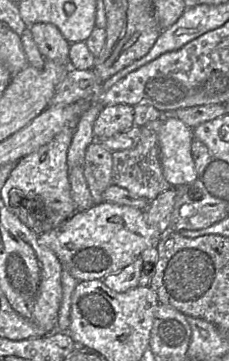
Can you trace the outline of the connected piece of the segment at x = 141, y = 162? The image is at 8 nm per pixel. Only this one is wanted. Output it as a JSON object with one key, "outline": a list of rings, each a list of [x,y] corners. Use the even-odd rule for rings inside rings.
{"outline":[[[160,119],[146,123],[140,127],[140,139],[134,147],[112,152],[112,183],[126,189],[136,197],[144,198],[148,201],[154,200],[161,193],[172,187],[164,178],[160,161],[158,135],[161,125],[162,120]]]}

